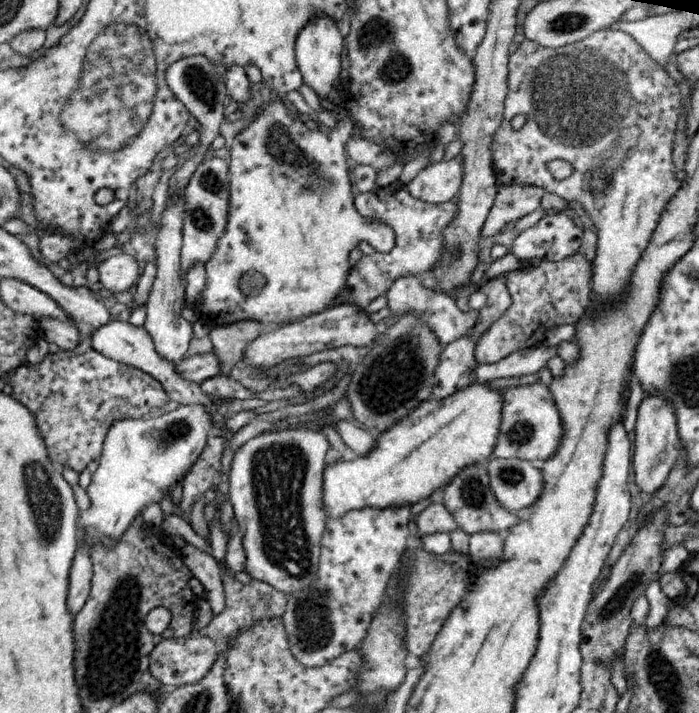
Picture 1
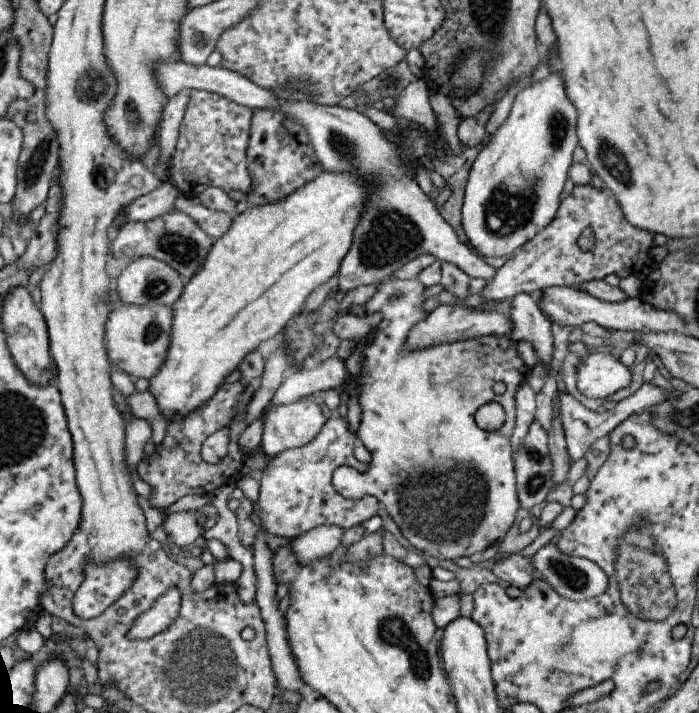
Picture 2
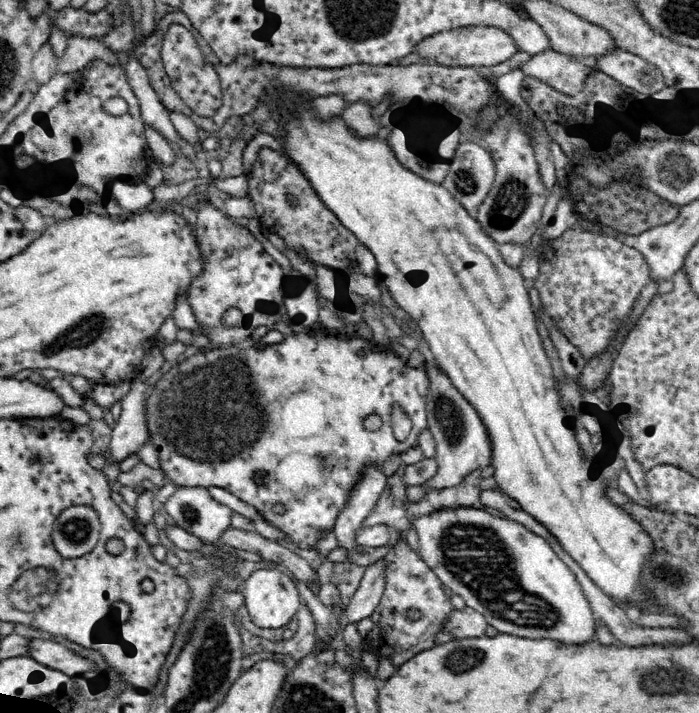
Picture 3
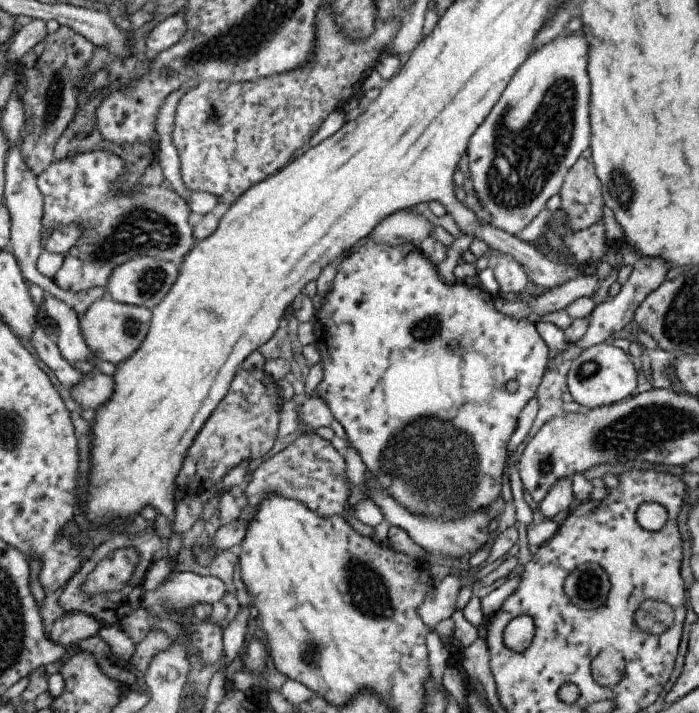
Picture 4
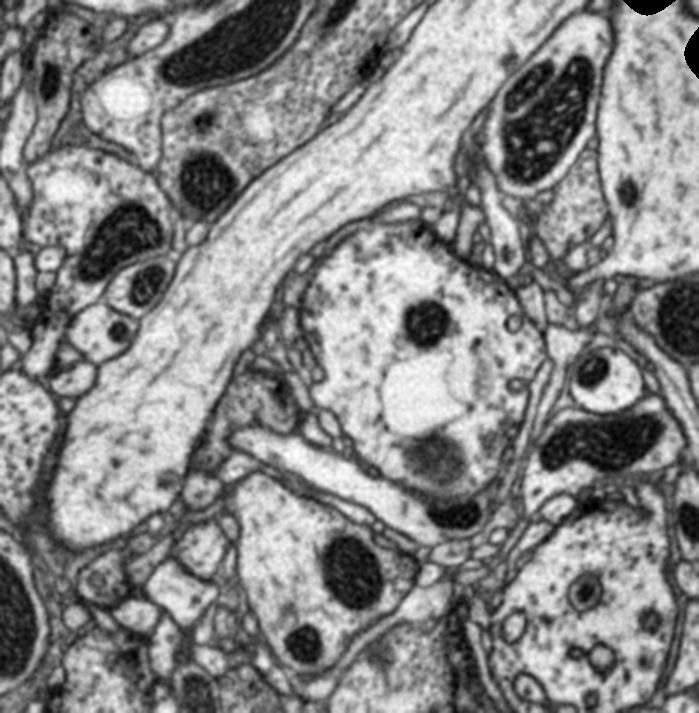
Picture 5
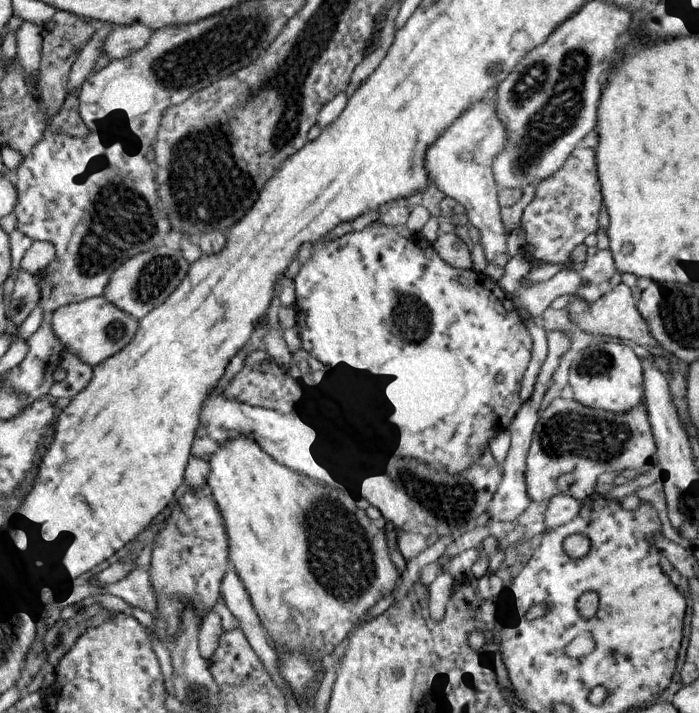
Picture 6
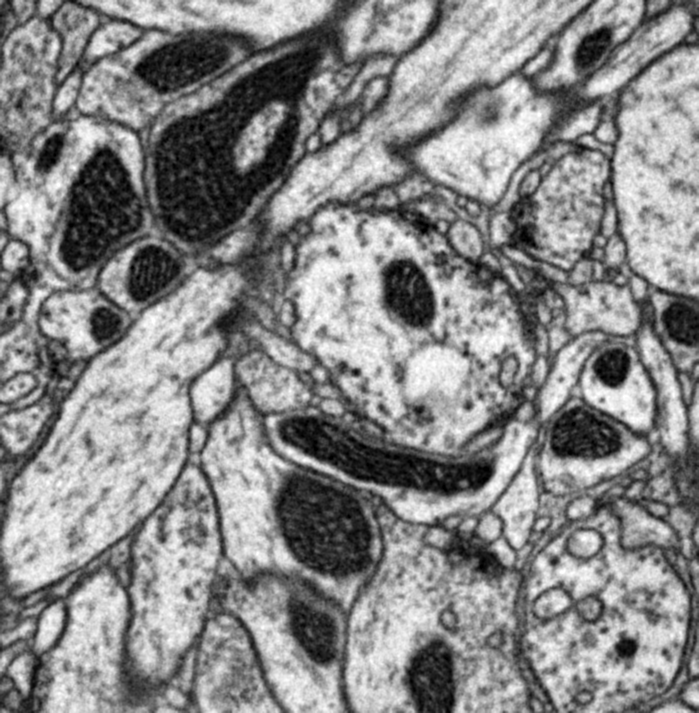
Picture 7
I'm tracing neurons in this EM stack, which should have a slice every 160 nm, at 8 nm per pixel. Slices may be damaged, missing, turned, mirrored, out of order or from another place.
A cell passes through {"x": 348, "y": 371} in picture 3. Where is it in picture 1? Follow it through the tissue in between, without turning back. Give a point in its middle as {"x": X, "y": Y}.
{"x": 292, "y": 226}

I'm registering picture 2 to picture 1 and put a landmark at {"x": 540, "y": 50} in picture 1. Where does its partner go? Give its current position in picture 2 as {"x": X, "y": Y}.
{"x": 251, "y": 703}

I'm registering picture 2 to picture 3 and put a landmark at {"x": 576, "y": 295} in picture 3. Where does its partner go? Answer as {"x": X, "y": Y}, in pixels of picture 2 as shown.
{"x": 236, "y": 151}

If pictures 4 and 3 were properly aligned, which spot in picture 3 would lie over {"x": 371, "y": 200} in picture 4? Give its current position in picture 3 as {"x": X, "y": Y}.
{"x": 496, "y": 414}

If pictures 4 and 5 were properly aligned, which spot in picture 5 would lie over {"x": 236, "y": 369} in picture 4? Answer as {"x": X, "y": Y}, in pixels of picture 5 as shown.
{"x": 234, "y": 374}

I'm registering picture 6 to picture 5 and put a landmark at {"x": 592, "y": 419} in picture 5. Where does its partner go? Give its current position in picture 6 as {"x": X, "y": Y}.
{"x": 586, "y": 412}

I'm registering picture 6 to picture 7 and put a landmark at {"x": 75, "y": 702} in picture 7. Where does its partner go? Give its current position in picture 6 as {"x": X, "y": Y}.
{"x": 91, "y": 709}

